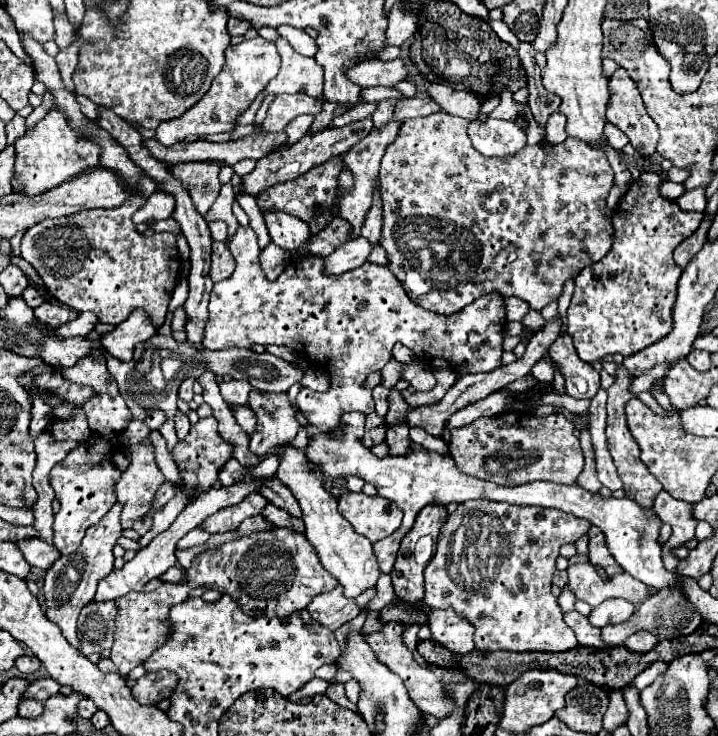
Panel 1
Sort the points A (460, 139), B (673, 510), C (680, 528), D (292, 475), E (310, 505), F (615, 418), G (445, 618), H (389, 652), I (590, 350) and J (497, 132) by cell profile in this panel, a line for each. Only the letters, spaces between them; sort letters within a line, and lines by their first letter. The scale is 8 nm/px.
A
B C
D E
F
G
H
I
J

